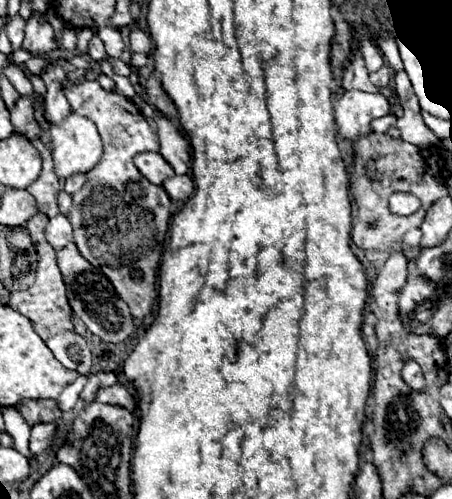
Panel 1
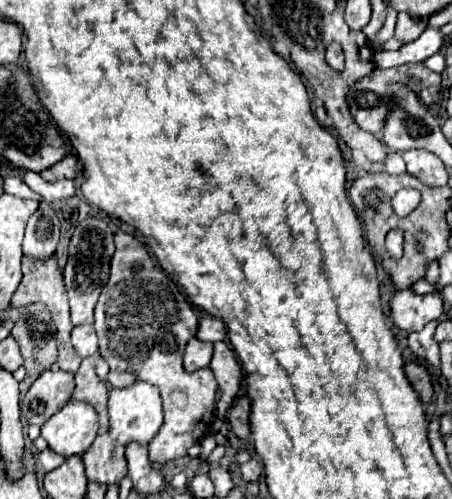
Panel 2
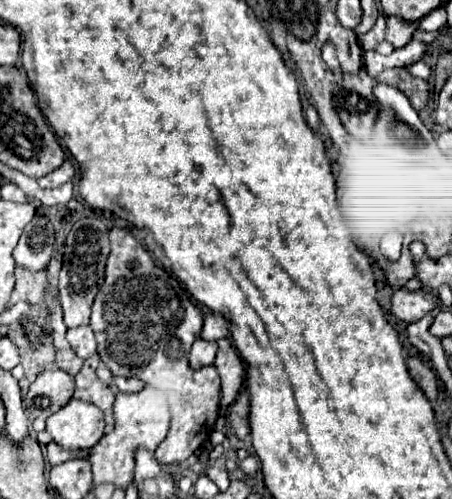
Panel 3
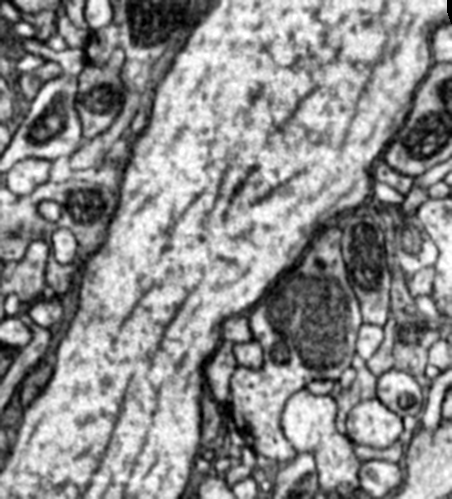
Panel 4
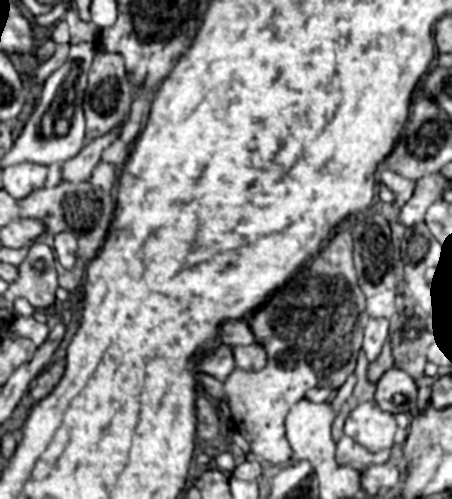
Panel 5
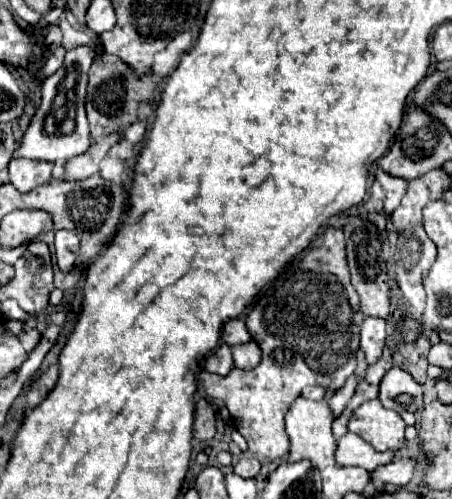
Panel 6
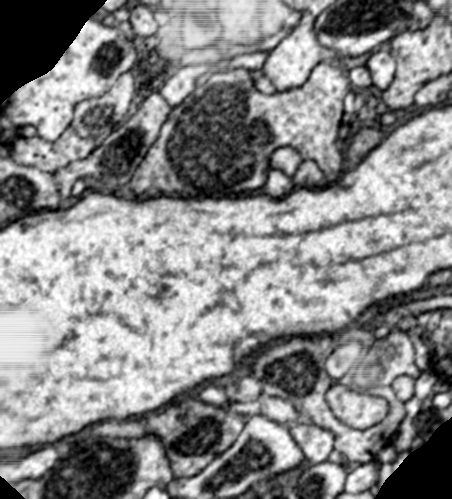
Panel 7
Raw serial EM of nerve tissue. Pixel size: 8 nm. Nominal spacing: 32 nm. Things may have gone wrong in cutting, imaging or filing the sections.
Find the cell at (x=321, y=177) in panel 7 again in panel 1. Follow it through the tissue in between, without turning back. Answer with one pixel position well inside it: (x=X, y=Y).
(x=173, y=147)

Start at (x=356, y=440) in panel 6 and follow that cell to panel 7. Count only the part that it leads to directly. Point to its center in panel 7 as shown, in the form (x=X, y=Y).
(x=275, y=14)

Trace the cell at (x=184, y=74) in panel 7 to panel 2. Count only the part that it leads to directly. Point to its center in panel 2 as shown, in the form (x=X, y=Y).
(x=84, y=339)

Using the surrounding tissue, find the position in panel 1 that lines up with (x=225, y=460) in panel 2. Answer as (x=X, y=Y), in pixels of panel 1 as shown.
(x=126, y=62)

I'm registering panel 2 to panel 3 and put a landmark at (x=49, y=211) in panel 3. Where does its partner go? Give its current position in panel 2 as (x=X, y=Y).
(x=52, y=205)

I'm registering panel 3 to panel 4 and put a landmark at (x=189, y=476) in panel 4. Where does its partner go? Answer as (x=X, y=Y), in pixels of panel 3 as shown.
(x=263, y=474)

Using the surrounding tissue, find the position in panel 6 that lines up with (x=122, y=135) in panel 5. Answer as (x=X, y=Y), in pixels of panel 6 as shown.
(x=128, y=133)

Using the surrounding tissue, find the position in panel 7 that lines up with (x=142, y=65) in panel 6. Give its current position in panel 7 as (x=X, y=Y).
(x=158, y=441)

